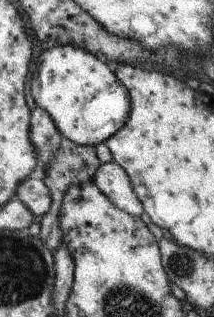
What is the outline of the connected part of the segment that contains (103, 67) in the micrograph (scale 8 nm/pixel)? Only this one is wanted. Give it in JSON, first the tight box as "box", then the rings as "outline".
{"box":[30,44,131,146],"outline":[[[58,44],[38,57],[30,95],[49,113],[63,137],[79,146],[97,146],[112,137],[125,124],[131,108],[128,90],[107,64],[72,44]]]}

